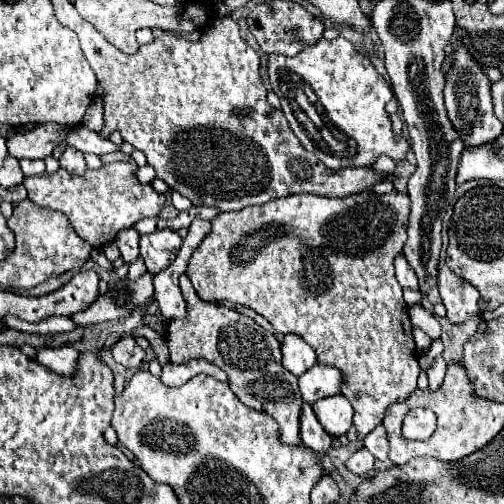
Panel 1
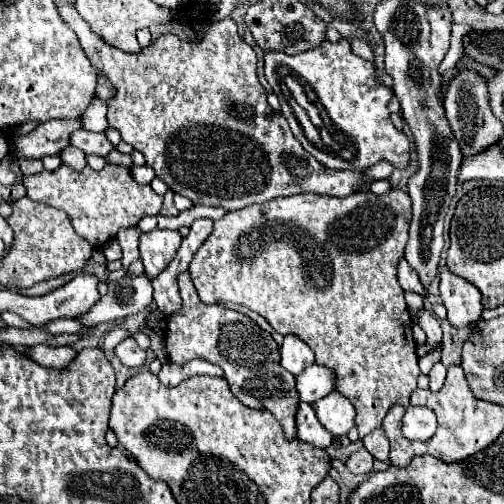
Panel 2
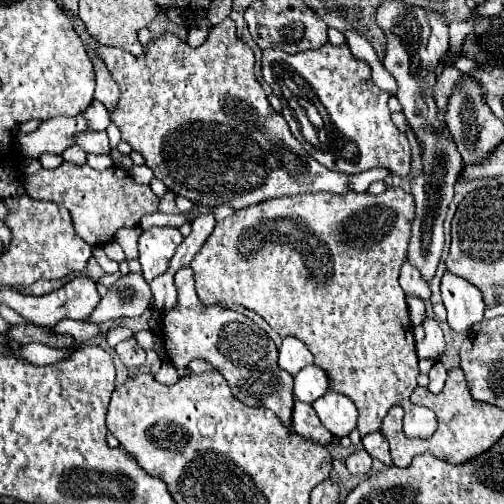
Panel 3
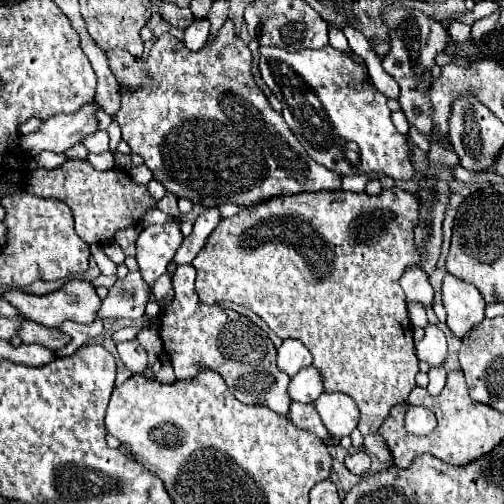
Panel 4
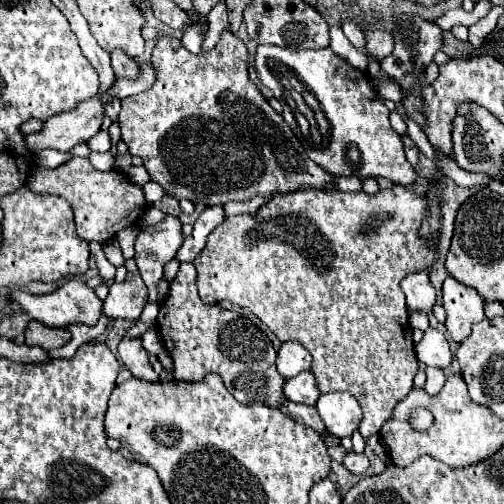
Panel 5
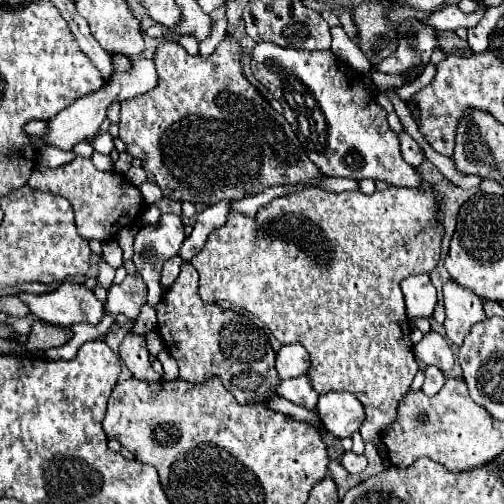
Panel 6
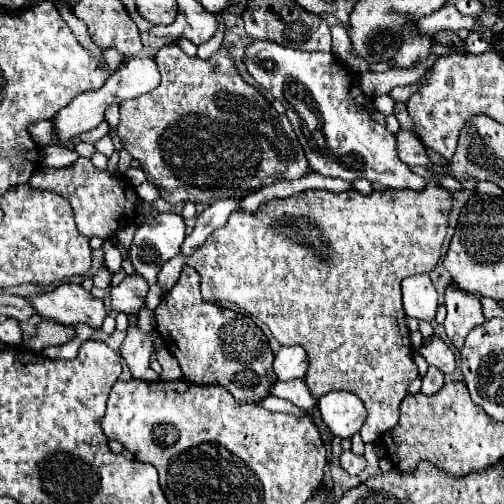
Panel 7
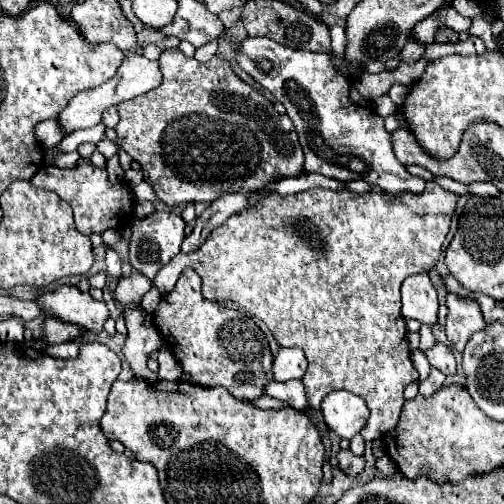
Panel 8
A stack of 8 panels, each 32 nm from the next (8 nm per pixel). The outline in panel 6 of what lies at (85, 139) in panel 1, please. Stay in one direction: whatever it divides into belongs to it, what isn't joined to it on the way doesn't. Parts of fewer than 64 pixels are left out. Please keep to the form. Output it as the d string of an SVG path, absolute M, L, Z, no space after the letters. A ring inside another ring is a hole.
M106 132L106 134L100 134L98 138L92 140L92 146L94 150L102 152L102 154L110 154L114 150L114 142L112 142L112 136Z

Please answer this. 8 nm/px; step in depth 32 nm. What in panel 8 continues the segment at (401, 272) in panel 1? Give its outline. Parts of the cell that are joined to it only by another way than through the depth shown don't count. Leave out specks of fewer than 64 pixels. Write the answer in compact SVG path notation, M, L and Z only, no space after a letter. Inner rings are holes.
M426 272L408 276L402 282L402 316L422 324L438 324L438 296Z

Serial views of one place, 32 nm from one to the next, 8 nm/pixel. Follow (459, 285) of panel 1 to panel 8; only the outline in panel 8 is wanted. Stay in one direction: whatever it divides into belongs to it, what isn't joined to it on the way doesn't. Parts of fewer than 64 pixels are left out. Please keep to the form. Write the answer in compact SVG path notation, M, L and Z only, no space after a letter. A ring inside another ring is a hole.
M448 296L448 318L444 324L446 336L450 340L450 348L454 352L464 352L470 336L482 330L484 318L480 316L480 308L470 300L460 300L458 296Z

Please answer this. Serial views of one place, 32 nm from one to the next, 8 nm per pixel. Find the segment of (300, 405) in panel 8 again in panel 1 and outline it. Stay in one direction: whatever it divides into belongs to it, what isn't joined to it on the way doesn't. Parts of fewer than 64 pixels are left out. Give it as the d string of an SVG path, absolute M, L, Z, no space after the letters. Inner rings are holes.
M314 364L298 378L302 400L314 404L320 398L340 392L340 372L326 364Z

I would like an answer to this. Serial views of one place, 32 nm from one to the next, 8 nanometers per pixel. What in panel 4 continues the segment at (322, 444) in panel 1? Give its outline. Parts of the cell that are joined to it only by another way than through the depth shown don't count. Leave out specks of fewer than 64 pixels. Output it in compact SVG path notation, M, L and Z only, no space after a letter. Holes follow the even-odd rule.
M292 402L290 404L290 420L298 426L298 428L304 428L304 430L310 430L314 432L316 436L320 436L322 440L328 438L328 430L326 426L322 424L316 408L310 404L300 404L300 402Z

